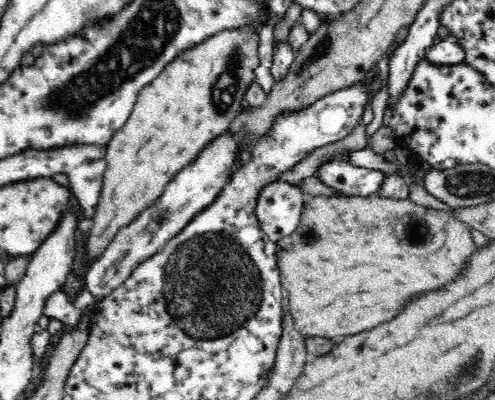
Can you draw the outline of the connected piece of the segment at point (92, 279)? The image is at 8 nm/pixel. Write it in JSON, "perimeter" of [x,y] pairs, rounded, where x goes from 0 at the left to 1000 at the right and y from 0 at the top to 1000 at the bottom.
{"perimeter":[[[459,330],[416,365],[404,390],[384,415],[368,420],[331,470],[331,485],[291,525],[271,558],[244,573],[202,645],[178,670],[172,685],[172,723],[198,750],[242,715],[267,685],[269,673],[309,635],[323,630],[337,605],[354,593],[376,560],[424,508],[436,500],[442,480],[463,458],[471,410],[479,398],[479,345]]]}

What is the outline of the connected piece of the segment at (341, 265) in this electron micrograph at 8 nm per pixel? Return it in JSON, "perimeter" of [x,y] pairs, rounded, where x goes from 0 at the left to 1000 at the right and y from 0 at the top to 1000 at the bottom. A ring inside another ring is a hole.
{"perimeter":[[[636,488],[620,493],[608,530],[606,565],[558,605],[558,665],[564,673],[566,715],[578,730],[584,793],[594,808],[598,830],[616,845],[646,840],[675,845],[719,835],[743,820],[760,820],[764,810],[788,800],[808,765],[836,735],[857,725],[881,725],[905,700],[927,688],[945,638],[966,620],[954,600],[952,575],[913,545],[903,528],[887,530],[893,558],[901,555],[901,605],[893,605],[889,625],[869,640],[824,640],[796,595],[792,555],[800,550],[784,525],[792,520],[792,498],[764,488],[699,490]],[[747,565],[764,565],[764,575],[747,575]]]}

